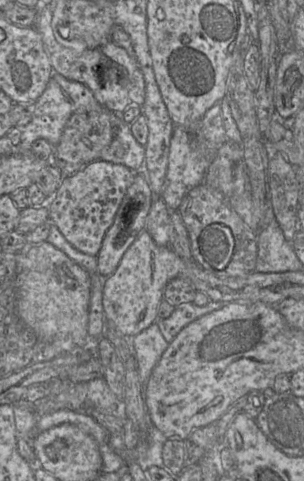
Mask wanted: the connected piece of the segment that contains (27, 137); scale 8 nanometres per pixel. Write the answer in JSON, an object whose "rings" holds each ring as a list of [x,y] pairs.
{"rings":[[[53,72],[51,79],[41,94],[35,101],[32,119],[22,127],[20,144],[17,152],[21,154],[31,153],[31,145],[37,139],[46,139],[53,146],[56,146],[61,138],[63,129],[71,117],[76,112],[96,111],[104,109],[95,99],[92,91],[84,84],[68,80],[61,74]]]}

